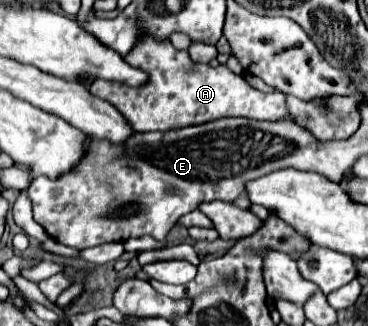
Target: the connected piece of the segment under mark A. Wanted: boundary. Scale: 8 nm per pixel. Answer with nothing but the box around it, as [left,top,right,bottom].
[91,35,293,131]

